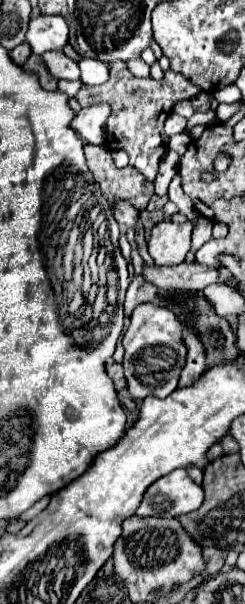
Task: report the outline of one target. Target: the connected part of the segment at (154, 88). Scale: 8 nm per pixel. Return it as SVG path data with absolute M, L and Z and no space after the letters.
M115 62L109 66L109 80L101 86L83 86L75 96L81 108L89 108L93 104L109 104L111 116L107 120L107 142L109 150L125 150L131 158L131 166L135 166L149 182L155 182L159 162L167 152L169 138L163 132L163 122L171 114L173 106L181 98L193 98L199 88L193 86L183 74L173 70L165 72L161 82L153 78L135 78L129 74L125 62Z

